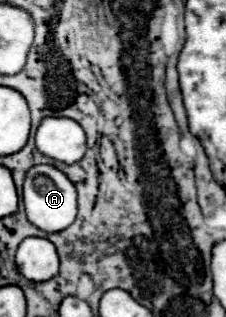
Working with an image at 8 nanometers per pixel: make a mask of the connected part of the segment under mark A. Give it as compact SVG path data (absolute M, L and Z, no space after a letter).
M40 163L26 171L24 185L22 185L22 201L24 201L28 221L34 223L36 227L46 229L48 233L56 233L72 225L72 221L76 219L76 211L78 211L76 197L78 193L76 193L74 183L58 167L50 163Z

